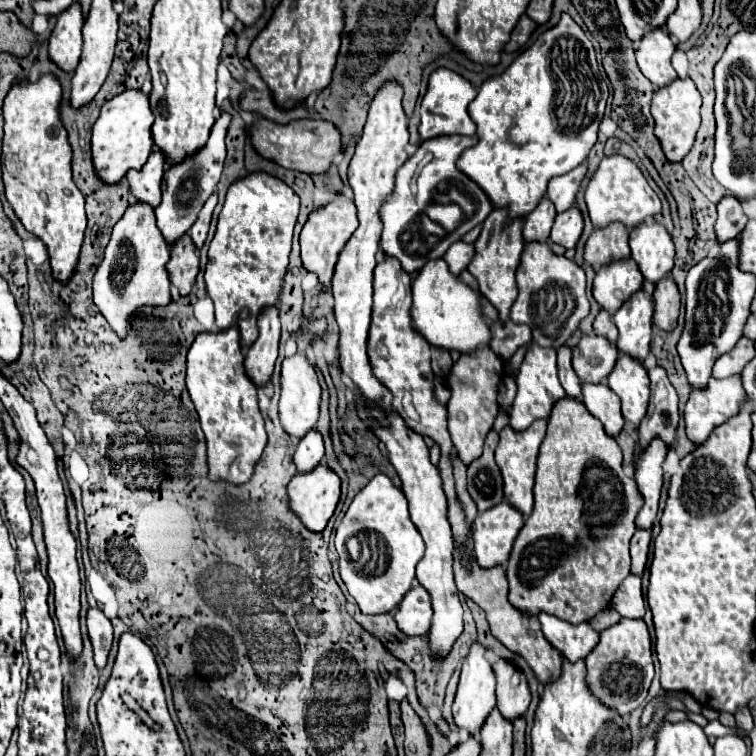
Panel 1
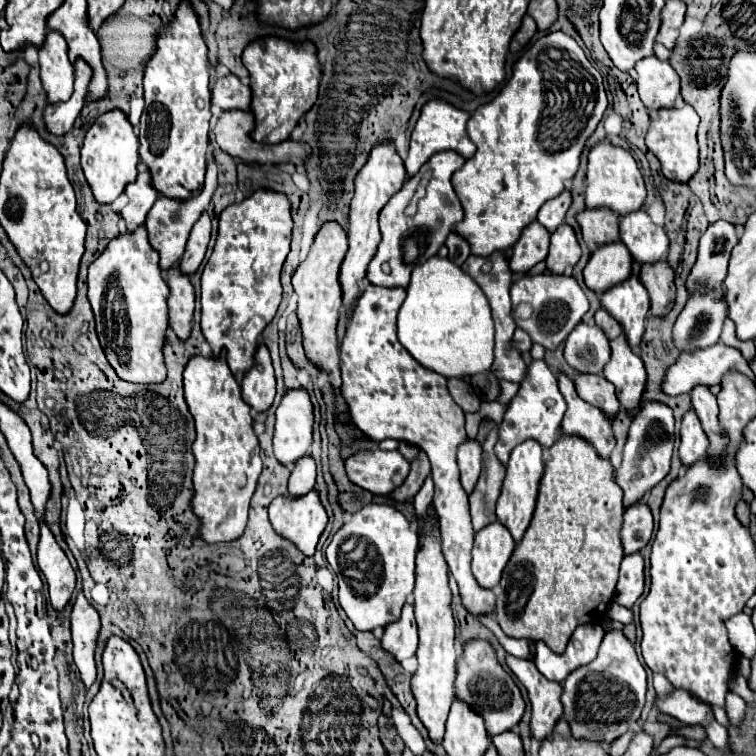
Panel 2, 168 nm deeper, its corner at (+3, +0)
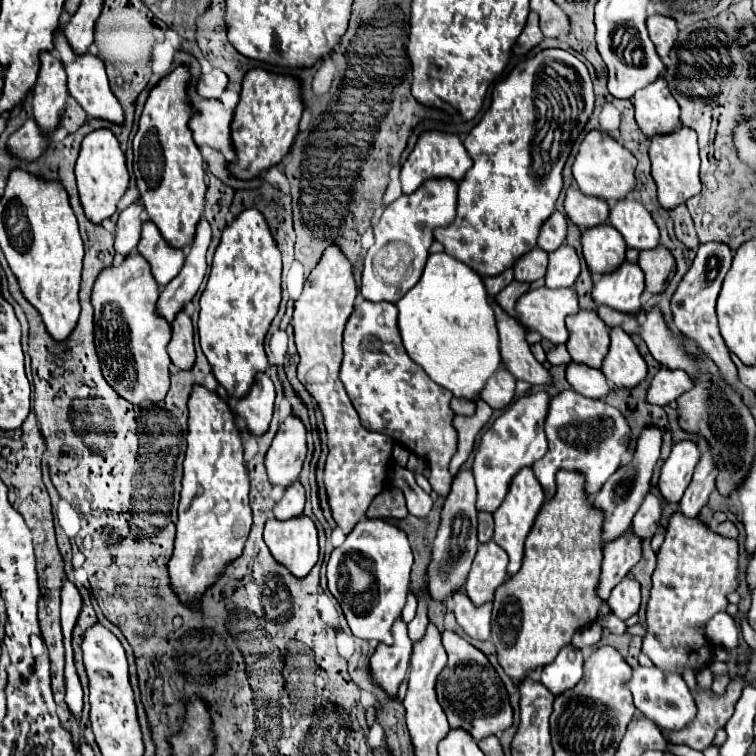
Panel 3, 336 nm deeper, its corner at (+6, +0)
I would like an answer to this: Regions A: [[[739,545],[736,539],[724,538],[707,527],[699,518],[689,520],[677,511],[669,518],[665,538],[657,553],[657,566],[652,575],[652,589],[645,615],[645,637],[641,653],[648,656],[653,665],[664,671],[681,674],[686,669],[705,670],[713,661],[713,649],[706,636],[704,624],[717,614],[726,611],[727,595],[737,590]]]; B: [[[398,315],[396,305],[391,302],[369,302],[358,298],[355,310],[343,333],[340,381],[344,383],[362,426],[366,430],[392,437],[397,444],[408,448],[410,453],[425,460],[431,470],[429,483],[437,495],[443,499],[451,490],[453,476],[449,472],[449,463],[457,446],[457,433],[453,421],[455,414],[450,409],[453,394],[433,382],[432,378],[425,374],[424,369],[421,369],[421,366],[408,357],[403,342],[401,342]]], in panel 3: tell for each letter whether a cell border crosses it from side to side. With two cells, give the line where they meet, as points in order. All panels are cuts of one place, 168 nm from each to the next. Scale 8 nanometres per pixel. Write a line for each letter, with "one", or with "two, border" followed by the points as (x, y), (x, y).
A: one
B: one

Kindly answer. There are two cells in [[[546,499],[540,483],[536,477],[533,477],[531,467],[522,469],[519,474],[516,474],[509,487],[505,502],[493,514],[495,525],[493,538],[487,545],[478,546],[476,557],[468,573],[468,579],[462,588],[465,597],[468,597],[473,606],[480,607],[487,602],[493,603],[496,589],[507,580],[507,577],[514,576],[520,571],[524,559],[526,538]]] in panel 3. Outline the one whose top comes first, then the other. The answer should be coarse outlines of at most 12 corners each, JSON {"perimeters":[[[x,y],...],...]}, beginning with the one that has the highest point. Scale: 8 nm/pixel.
{"perimeters":[[[522,469],[493,514],[492,541],[520,571],[526,538],[547,497]],[[478,546],[462,588],[473,606],[493,603],[507,580],[508,556]]]}

